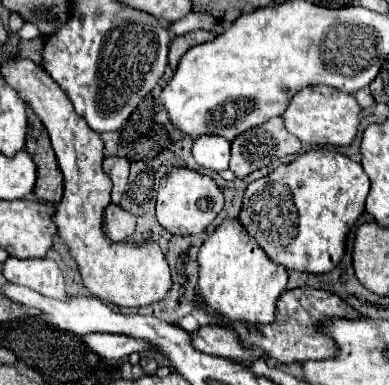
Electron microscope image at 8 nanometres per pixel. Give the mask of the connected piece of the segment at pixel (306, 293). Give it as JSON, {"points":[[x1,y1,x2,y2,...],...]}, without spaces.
{"points":[[298,287,284,291,282,297,276,301,276,319,270,325,254,325,244,321,232,321,226,327,232,327,238,333,240,343,246,349,260,349,266,353,266,357,272,357,280,363,302,363,310,359,328,359,336,355,336,345,330,337,320,333,318,325,326,317,348,317,356,319,362,317,358,311,354,311,348,303,344,303,338,295,324,291,324,289,312,289,312,287]]}

